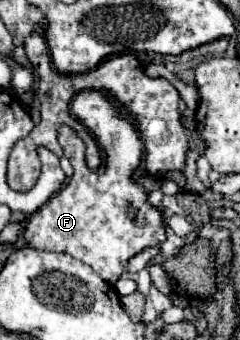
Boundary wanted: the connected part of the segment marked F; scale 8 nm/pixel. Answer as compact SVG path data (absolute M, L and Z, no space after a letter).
M80 91L74 97L72 113L96 135L106 155L106 167L100 173L92 173L84 161L84 141L72 127L60 125L58 141L74 167L74 175L66 189L50 197L36 215L28 219L24 237L34 249L72 255L74 259L90 265L102 279L106 279L106 283L114 285L132 255L146 247L156 247L166 239L164 221L160 217L160 209L152 207L146 197L142 197L146 195L144 189L132 181L132 171L134 167L140 167L144 155L144 145L134 123L128 121L114 101L100 91Z

